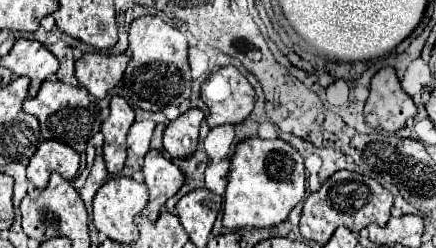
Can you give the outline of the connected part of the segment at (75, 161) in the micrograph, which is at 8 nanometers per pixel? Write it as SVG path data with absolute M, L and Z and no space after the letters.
M45 140L37 152L31 156L27 166L27 178L37 186L45 188L49 184L51 172L59 172L65 180L73 180L79 170L79 154L57 140Z

